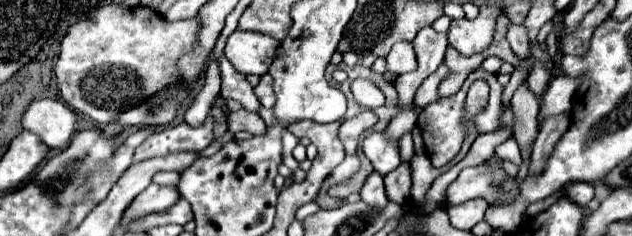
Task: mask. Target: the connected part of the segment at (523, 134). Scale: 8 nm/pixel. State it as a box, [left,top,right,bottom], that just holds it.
[512,84,538,148]

